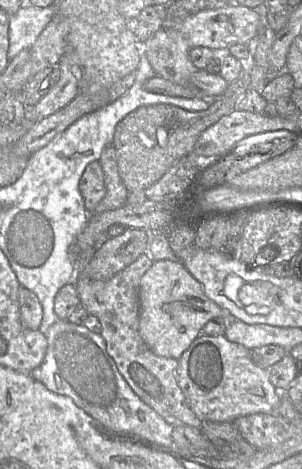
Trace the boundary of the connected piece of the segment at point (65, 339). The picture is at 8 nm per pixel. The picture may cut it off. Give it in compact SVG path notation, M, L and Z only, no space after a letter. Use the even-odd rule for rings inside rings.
M58 319L45 333L47 350L43 362L30 375L50 391L72 398L105 430L125 436L132 443L155 443L173 450L173 426L146 404L129 386L106 350L100 333L94 333L83 324Z

